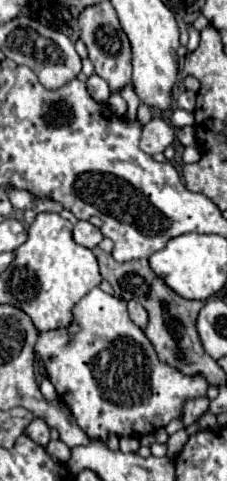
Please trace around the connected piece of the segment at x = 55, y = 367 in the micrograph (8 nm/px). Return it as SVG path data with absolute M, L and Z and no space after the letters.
M94 287L88 295L78 301L74 313L76 323L80 325L76 337L70 339L66 329L42 333L36 341L36 353L44 357L48 379L54 383L60 401L68 405L78 427L90 439L100 439L106 443L110 435L130 437L134 433L134 437L142 437L146 433L154 433L160 427L166 427L174 417L182 413L184 399L196 399L206 395L208 383L204 377L178 373L178 369L160 361L156 349L150 345L144 331L134 325L134 321L130 321L124 299L108 295L100 287Z

